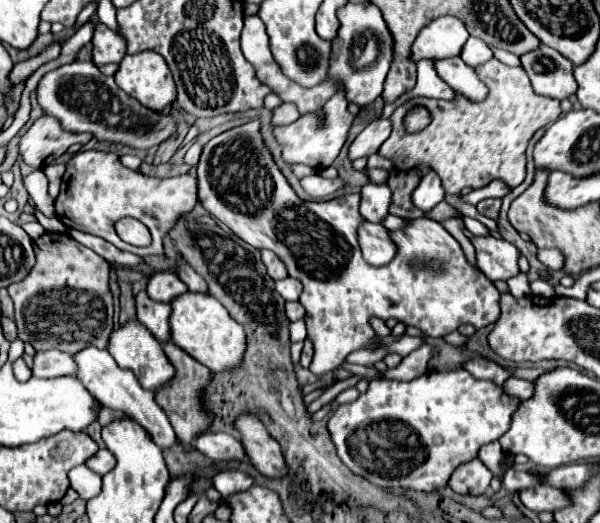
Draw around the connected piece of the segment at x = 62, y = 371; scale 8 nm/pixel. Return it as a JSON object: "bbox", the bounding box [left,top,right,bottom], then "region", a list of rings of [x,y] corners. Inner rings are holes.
{"bbox":[33,351,77,377],"region":[[[45,351],[45,353],[37,353],[33,359],[35,377],[57,377],[57,375],[73,375],[73,373],[77,373],[77,363],[71,353]]]}

